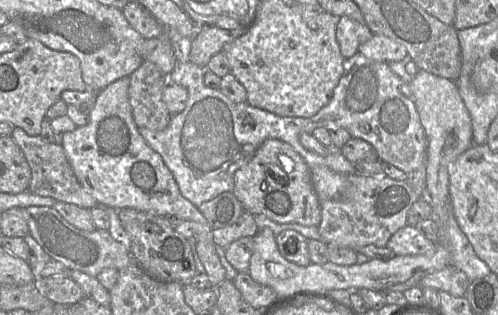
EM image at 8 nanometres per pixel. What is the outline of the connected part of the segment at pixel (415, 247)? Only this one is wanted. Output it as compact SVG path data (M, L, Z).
M406 225L397 230L386 247L395 255L425 255L435 250L435 242L427 239L415 226Z

